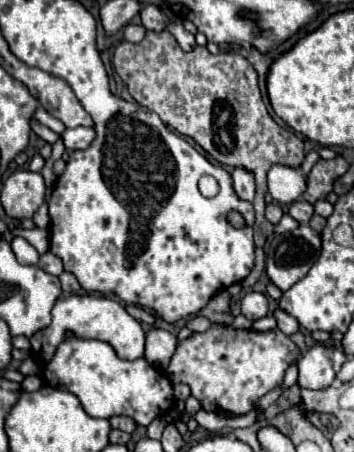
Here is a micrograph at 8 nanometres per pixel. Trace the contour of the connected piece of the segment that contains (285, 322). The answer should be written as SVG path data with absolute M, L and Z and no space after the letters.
M279 307L273 311L273 317L277 319L277 329L281 329L285 335L291 335L291 333L295 333L295 331L299 329L297 319L293 319L289 313L285 313L285 311L279 309Z

